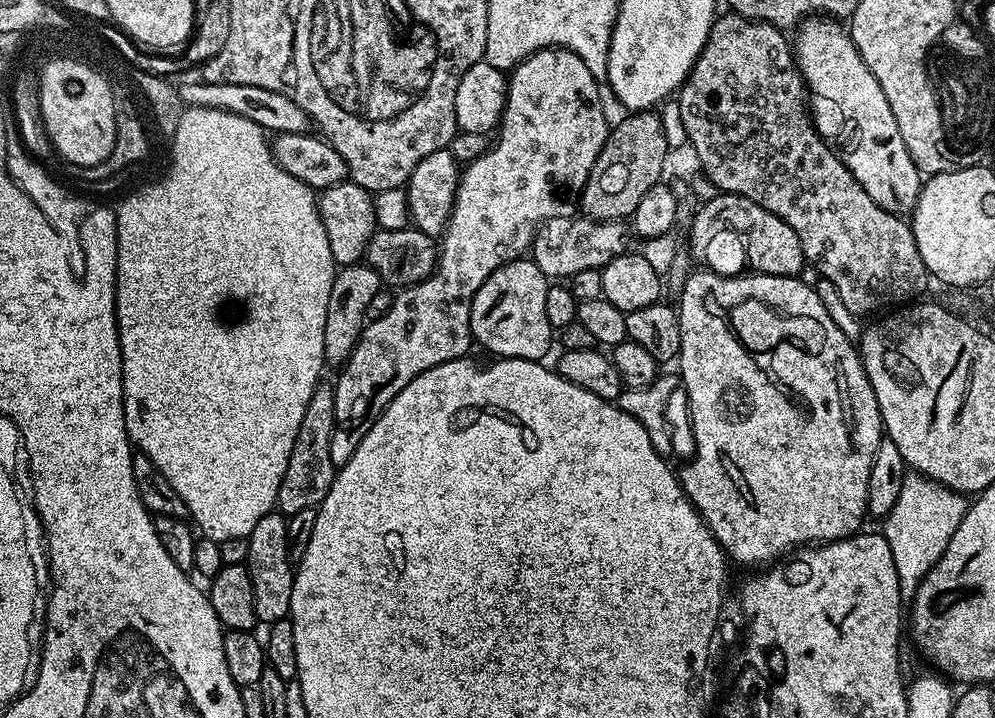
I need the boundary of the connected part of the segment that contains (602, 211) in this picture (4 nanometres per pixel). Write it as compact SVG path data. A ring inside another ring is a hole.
M655 111L634 112L625 115L620 125L613 127L608 141L602 146L594 166L590 170L588 185L578 197L584 207L583 215L592 221L627 221L634 214L638 202L650 186L661 183L663 162L669 146L663 132L663 122Z

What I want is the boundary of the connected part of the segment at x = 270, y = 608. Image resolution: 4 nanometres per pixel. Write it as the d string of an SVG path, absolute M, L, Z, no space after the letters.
M273 510L258 521L258 526L247 536L248 558L246 567L254 586L254 610L261 625L271 626L279 620L289 619L290 594L294 586L294 560L290 555L287 538L288 521Z

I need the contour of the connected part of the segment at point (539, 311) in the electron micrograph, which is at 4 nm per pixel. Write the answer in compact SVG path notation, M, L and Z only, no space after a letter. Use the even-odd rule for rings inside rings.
M531 258L512 260L494 270L472 299L470 322L475 343L489 348L496 358L543 361L552 340L554 344L554 329L546 318L546 290L549 287L549 278Z

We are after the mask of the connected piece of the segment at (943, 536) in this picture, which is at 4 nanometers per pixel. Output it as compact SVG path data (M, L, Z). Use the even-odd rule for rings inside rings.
M910 472L905 475L902 491L898 494L894 509L884 518L882 527L882 535L890 546L898 573L901 603L911 603L924 576L945 553L950 538L968 511L968 505L969 501L963 493L955 492L936 480L921 473Z

